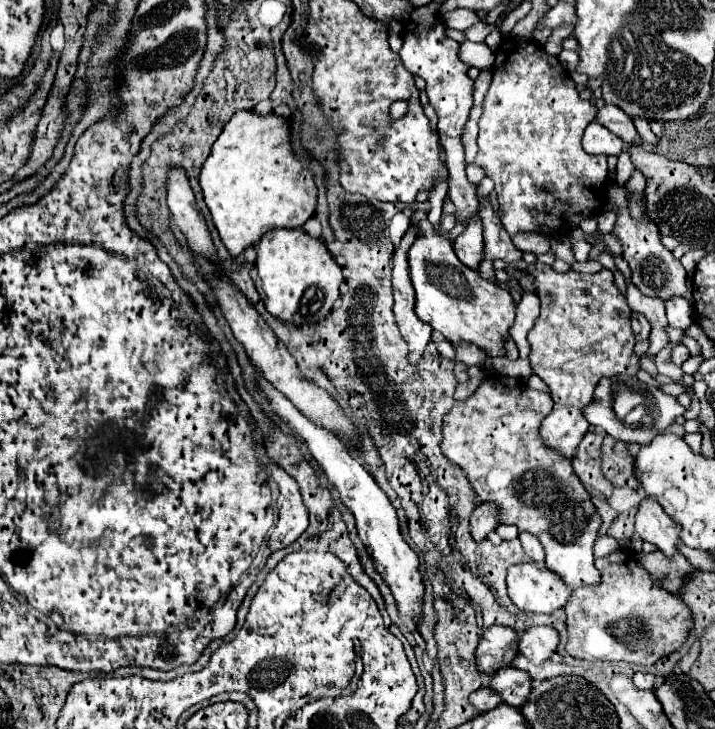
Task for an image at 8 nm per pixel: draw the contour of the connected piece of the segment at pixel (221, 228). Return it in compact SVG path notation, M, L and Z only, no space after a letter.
M238 110L226 122L202 166L200 186L220 238L232 256L256 244L268 230L300 228L314 214L318 198L314 174L290 146L288 122L274 112L262 116L256 110Z

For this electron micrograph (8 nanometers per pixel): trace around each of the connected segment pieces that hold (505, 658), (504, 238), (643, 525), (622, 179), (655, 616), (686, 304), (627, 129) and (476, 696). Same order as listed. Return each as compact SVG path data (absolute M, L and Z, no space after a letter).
M490 626L476 648L476 668L482 674L494 674L498 668L512 664L518 656L518 634L506 626Z
M480 200L478 218L484 224L484 242L486 242L488 260L504 260L506 264L512 264L512 266L518 260L522 260L522 252L514 246L510 234L504 230L490 200Z
M646 496L638 506L636 534L644 542L658 546L668 556L676 552L676 544L680 542L678 528L674 528L674 520L670 520L670 516L652 496Z
M628 150L620 152L620 156L618 156L618 168L616 168L616 176L614 176L616 184L624 186L628 182L628 178L630 178L632 170L634 170L634 164L630 162L630 152Z
M618 548L610 556L598 558L596 568L602 574L600 584L578 588L564 606L570 636L566 652L570 656L652 666L682 648L694 626L690 608L676 594L664 590L638 558L634 564L634 552Z
M670 296L664 304L666 304L668 324L686 332L686 328L692 324L692 304L690 304L690 300L684 298L684 296Z
M604 104L598 110L596 120L600 124L604 124L610 132L614 132L618 138L622 138L626 146L638 146L638 144L642 144L642 138L638 136L632 120L620 108L614 108L612 104Z
M478 688L476 692L470 694L470 702L478 712L486 712L486 710L496 708L502 702L502 698L492 688Z

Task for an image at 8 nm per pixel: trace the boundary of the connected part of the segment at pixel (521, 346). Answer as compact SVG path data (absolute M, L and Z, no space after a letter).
M524 292L522 300L518 304L518 310L516 310L514 328L510 332L512 340L516 342L516 346L520 350L520 358L528 358L528 354L530 354L530 344L528 344L526 336L532 330L538 314L540 314L540 298L532 292Z

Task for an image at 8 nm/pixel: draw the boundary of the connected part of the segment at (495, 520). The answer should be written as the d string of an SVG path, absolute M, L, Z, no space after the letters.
M486 502L486 504L480 504L472 518L470 518L470 532L474 536L474 540L486 540L486 536L496 530L500 526L500 518L498 518L498 512L500 508L492 502Z

